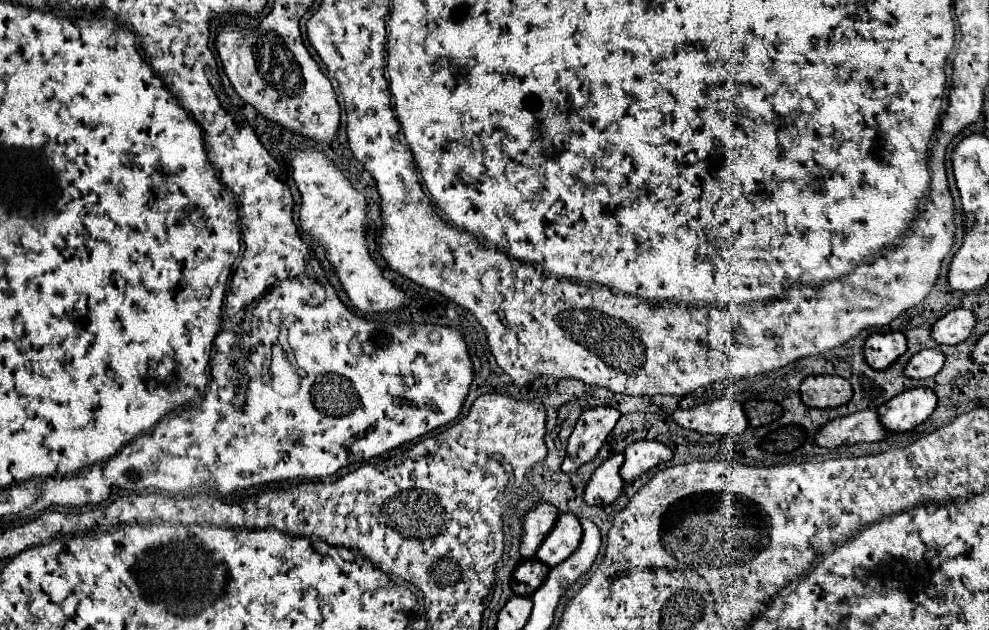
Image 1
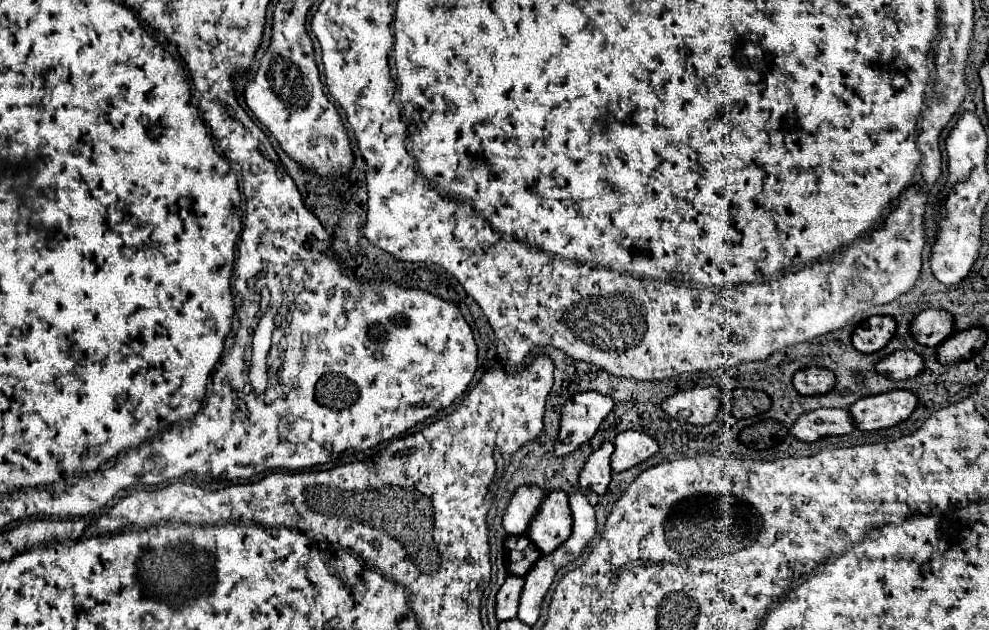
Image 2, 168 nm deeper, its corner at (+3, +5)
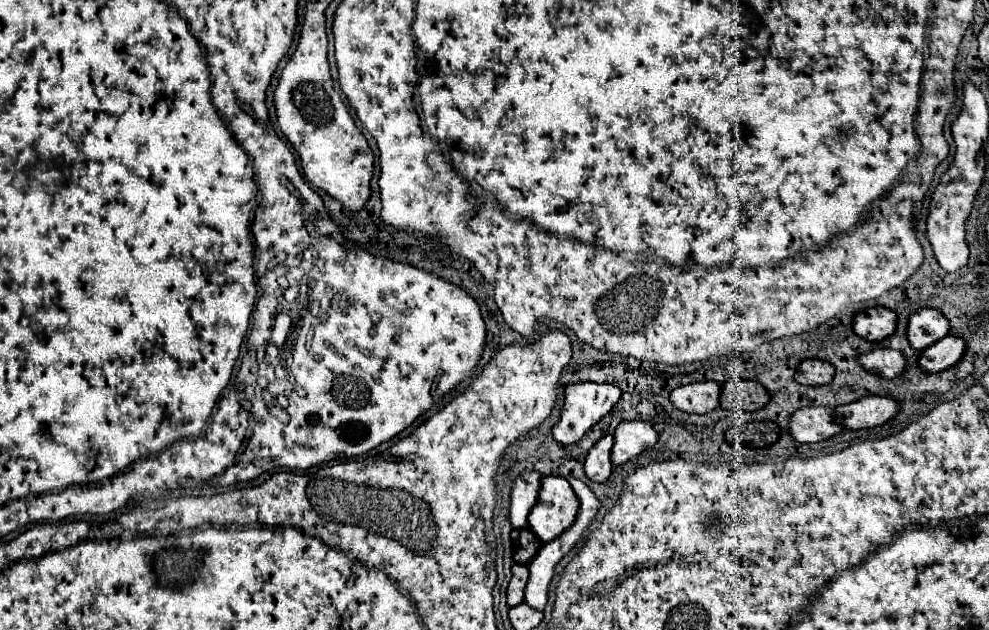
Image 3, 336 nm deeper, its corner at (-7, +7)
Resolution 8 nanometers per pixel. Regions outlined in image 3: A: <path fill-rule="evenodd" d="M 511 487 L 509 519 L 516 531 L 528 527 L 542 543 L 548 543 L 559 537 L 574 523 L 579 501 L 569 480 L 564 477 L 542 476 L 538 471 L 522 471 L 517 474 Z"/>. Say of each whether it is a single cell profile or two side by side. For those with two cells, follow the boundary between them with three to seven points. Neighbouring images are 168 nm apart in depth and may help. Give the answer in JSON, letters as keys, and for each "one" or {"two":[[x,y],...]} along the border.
{"A":{"two":[[542,476],[537,491],[537,498],[527,514],[527,526]]}}

